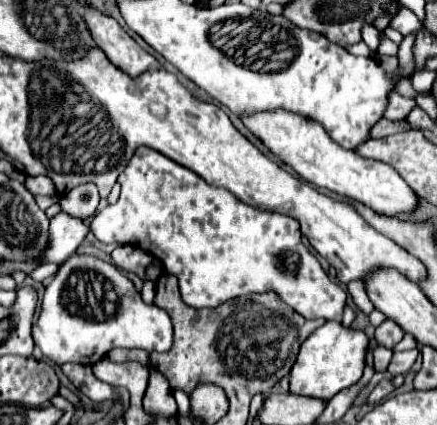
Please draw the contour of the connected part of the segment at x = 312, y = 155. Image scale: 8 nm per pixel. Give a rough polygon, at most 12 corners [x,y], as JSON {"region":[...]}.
{"region":[[281,108],[245,128],[307,182],[387,216],[417,208],[391,166]]}

